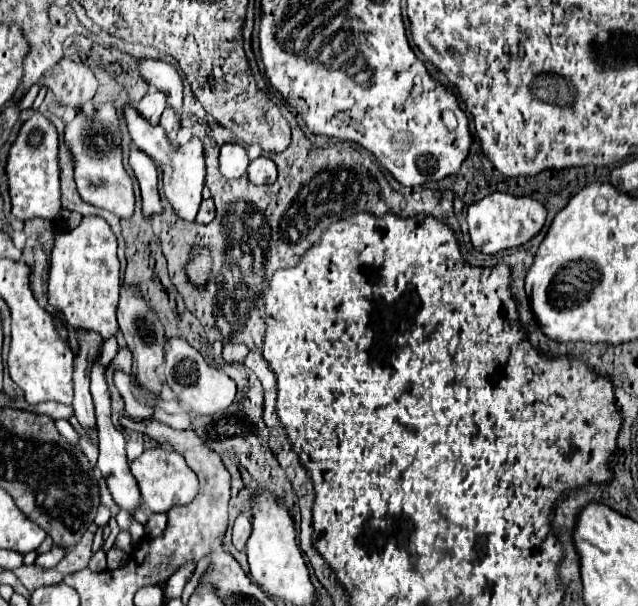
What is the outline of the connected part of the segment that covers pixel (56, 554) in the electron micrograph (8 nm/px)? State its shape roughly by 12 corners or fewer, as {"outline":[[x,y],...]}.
{"outline":[[53,546],[39,554],[33,566],[49,570],[65,556],[63,548]]}

